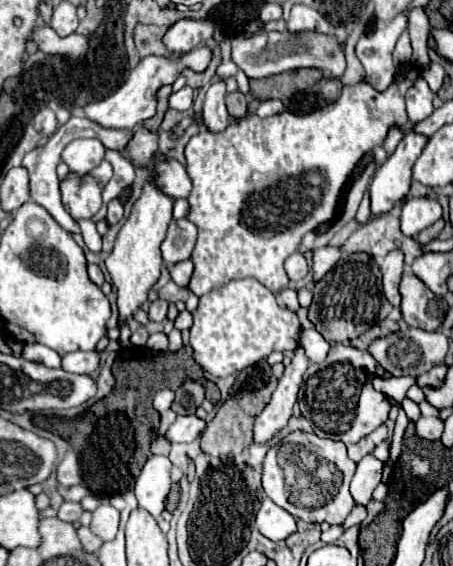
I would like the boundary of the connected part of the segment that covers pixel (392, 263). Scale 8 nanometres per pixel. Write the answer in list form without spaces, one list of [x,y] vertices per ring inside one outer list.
[[[390,251],[382,265],[382,287],[384,287],[384,295],[390,301],[392,307],[400,307],[400,293],[398,293],[398,285],[400,285],[400,277],[402,277],[402,269],[404,269],[404,255],[402,251]]]

